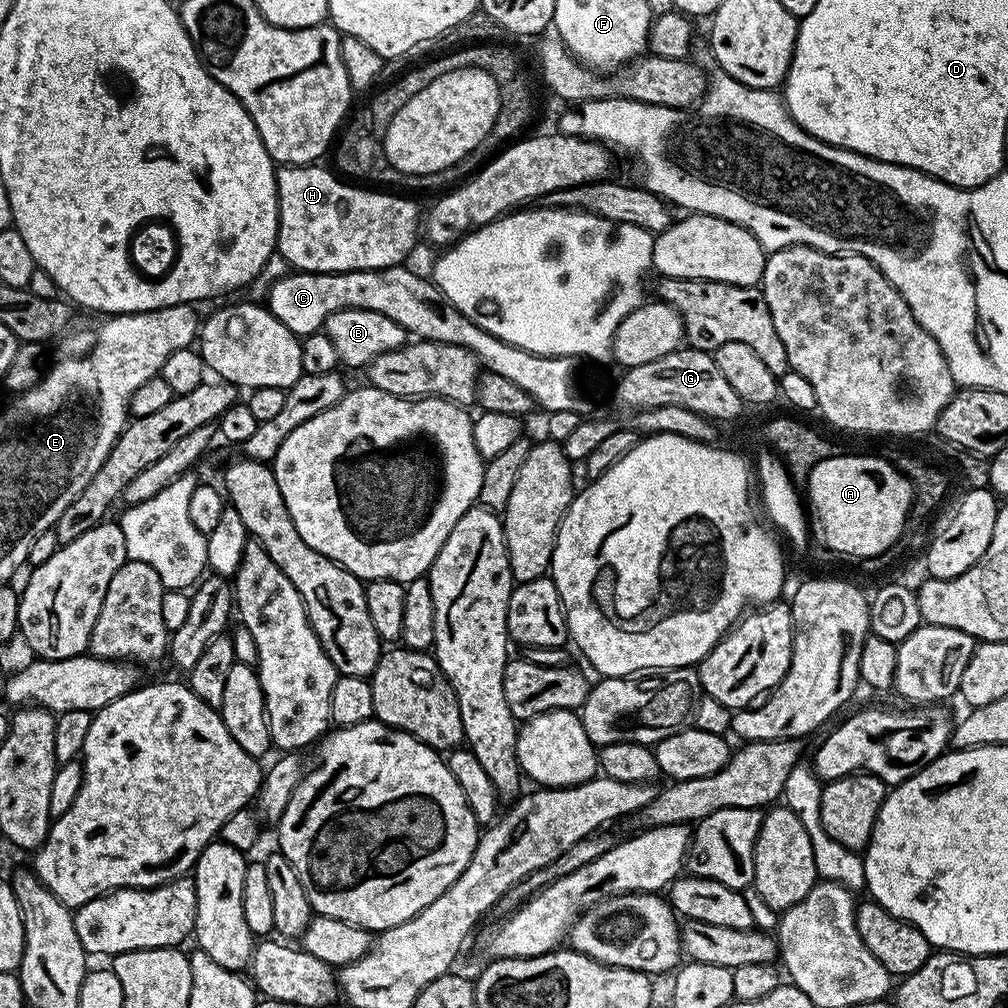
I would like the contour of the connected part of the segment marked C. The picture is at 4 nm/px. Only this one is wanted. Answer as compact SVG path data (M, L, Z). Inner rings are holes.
M408 266L376 268L373 272L297 272L278 278L266 297L266 307L301 338L311 332L319 332L325 322L338 310L361 308L386 314L394 318L405 333L421 340L437 340L443 344L462 346L470 350L487 371L502 374L509 382L515 382L535 405L544 407L545 413L558 410L574 410L588 414L600 396L600 384L579 359L570 356L539 356L530 350L522 350L510 342L502 342L494 334L482 330L466 314L462 314L444 298L440 287L427 275L419 276Z

